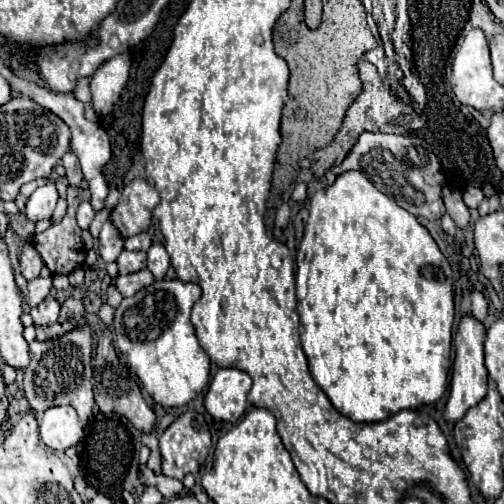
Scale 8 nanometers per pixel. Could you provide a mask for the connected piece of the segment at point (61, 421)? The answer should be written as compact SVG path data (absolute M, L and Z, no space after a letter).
M52 406L42 414L40 436L48 448L62 452L82 440L84 428L72 406Z

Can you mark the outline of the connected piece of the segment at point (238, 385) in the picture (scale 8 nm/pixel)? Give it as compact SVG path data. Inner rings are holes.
M220 368L216 372L216 376L212 378L210 386L208 386L208 392L204 396L204 406L208 410L208 414L216 420L222 420L222 422L238 422L242 418L242 414L246 412L246 406L248 406L248 392L252 388L252 378L238 370L238 368Z

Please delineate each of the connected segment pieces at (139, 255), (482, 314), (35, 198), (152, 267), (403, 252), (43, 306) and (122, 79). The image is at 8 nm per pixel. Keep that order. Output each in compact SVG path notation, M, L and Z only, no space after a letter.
M124 250L118 256L118 270L120 270L120 274L132 274L132 272L138 272L142 268L146 268L146 252Z
M472 290L470 292L470 300L472 300L472 316L476 316L478 320L486 320L486 314L488 314L488 302L486 302L486 298L480 294L480 292L476 292L476 290Z
M52 182L40 186L28 200L26 208L24 208L24 216L30 222L38 222L38 220L48 220L52 218L52 212L56 208L58 202L58 190Z
M154 242L148 250L148 270L156 276L156 280L162 280L168 266L170 266L170 256L166 248L160 242Z
M346 172L328 188L317 191L310 200L309 218L296 255L296 310L299 314L300 342L308 360L308 370L314 382L326 392L334 408L354 422L382 422L400 410L418 408L436 402L446 390L446 378L451 369L452 330L454 323L454 296L452 296L452 268L438 250L430 232L392 198L370 184L362 172Z
M46 298L38 306L34 306L30 310L30 314L32 314L36 326L50 326L56 322L56 318L60 314L60 304L54 298Z
M124 52L120 56L110 58L104 66L100 66L90 82L92 106L98 116L108 116L112 106L122 94L122 88L128 82L130 70L130 54Z

